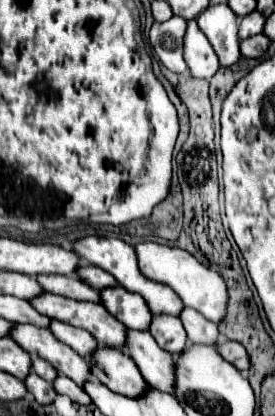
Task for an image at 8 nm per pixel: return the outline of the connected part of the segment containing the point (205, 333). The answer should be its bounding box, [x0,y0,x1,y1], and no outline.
[179,308,219,346]

